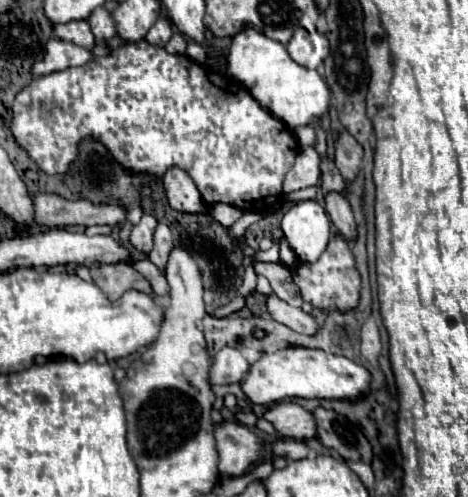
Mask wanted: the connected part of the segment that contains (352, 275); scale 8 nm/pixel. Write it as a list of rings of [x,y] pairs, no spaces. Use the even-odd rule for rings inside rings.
[[[337,234],[333,236],[327,250],[321,254],[321,258],[315,264],[299,264],[295,268],[295,282],[301,288],[303,300],[311,302],[315,308],[329,308],[333,304],[339,310],[349,310],[359,304],[361,278],[355,268],[355,260],[349,250],[349,244]]]

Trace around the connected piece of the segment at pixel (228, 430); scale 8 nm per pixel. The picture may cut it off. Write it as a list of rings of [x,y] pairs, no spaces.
[[[223,420],[215,424],[215,448],[219,454],[219,474],[243,476],[247,466],[259,460],[263,444],[245,424]]]

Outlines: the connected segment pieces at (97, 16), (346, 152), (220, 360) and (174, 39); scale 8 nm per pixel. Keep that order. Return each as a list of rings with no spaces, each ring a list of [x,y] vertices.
[[[97,8],[91,16],[89,16],[89,24],[91,24],[91,30],[95,34],[97,40],[113,40],[117,36],[117,26],[115,26],[115,20],[111,16],[111,12],[107,8]]]
[[[343,132],[335,142],[335,166],[339,168],[341,176],[347,182],[353,182],[355,176],[359,174],[361,158],[363,158],[361,144],[349,132]]]
[[[223,348],[215,354],[211,366],[211,384],[233,384],[241,382],[251,364],[241,356],[237,348]]]
[[[173,34],[171,36],[171,40],[165,44],[165,50],[169,52],[169,54],[185,54],[185,48],[187,48],[187,40],[185,40],[185,36],[183,34]]]

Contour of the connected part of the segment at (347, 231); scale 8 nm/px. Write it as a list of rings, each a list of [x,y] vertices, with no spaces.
[[[331,192],[331,194],[325,196],[325,204],[327,204],[327,214],[333,220],[339,234],[345,240],[355,240],[357,238],[357,224],[355,224],[351,206],[345,200],[345,196],[341,196],[337,192]]]

